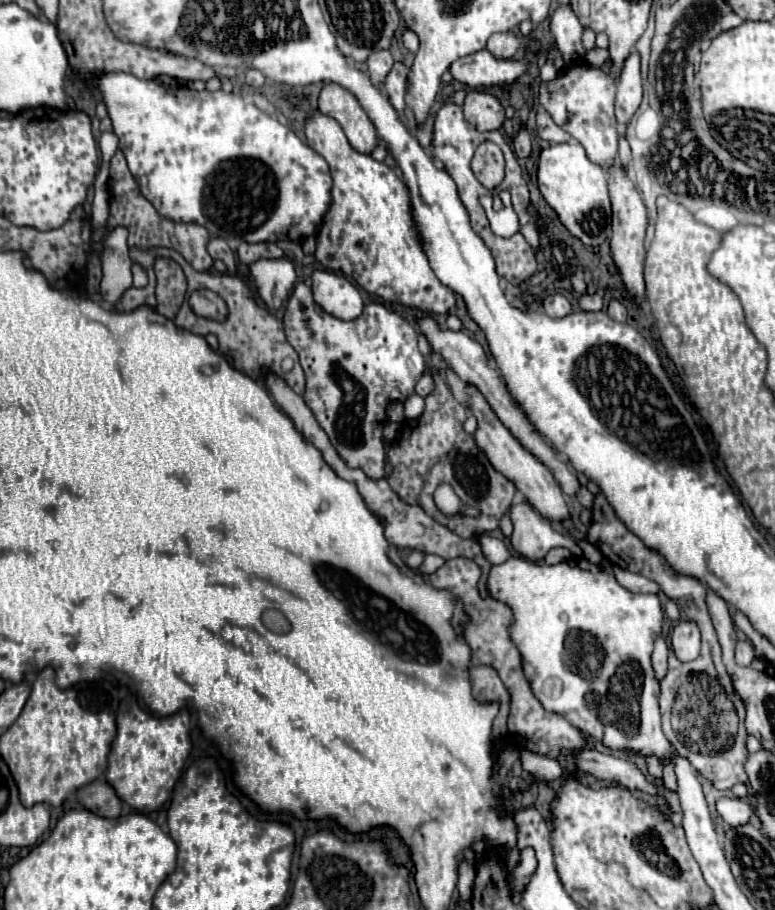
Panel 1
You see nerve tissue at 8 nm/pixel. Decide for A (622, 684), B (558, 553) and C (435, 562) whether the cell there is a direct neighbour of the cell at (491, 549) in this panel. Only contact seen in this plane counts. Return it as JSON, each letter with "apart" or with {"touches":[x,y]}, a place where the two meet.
{"A":{"touches":[503,562]},"B":"apart","C":"apart"}

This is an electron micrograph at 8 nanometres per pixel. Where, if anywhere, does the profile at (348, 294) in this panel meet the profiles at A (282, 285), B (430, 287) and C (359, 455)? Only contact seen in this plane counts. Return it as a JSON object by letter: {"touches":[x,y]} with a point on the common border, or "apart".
{"A":"apart","B":{"touches":[346,277]},"C":{"touches":[330,313]}}

